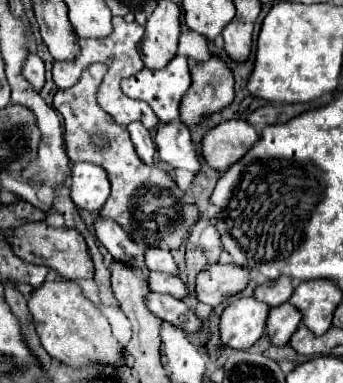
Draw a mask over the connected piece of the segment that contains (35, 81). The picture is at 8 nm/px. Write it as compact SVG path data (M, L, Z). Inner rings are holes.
M28 52L26 60L24 60L24 66L22 66L22 76L30 82L30 86L36 92L40 92L42 86L44 86L44 80L46 80L44 78L44 62L38 56L34 56L32 52Z

